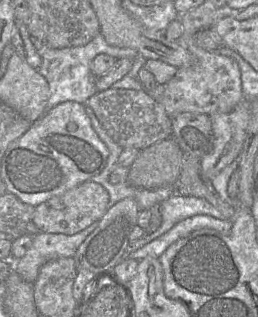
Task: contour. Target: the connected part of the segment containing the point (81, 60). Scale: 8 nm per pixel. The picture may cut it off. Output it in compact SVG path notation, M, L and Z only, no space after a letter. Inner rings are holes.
M101 33L88 44L78 47L53 49L32 36L31 42L42 58L41 65L37 70L46 79L49 85L49 98L46 105L46 111L67 101L85 104L89 97L98 92L95 80L99 76L94 76L91 71L91 63L98 54L107 54L116 60L127 58L132 61L140 56L135 49L120 48L108 44Z

